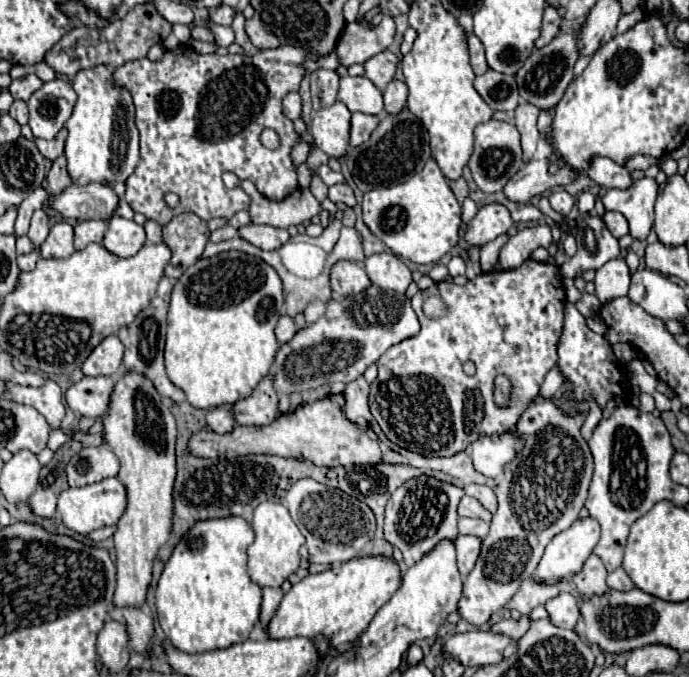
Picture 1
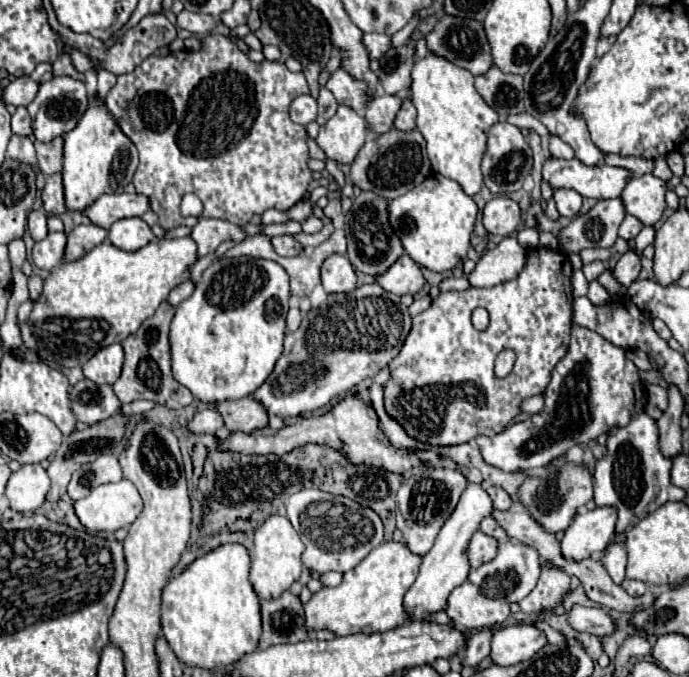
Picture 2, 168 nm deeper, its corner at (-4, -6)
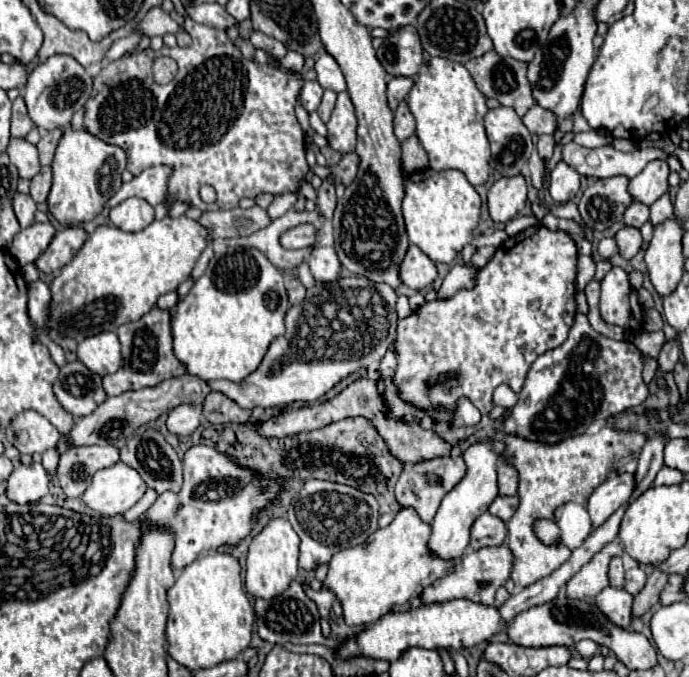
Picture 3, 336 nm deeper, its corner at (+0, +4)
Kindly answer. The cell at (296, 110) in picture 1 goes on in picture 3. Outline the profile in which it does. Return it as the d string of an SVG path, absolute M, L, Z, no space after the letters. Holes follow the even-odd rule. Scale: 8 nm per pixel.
M305 82L305 86L301 88L301 94L299 94L299 100L307 112L313 112L313 110L317 110L321 96L323 96L323 88L319 86L319 82Z

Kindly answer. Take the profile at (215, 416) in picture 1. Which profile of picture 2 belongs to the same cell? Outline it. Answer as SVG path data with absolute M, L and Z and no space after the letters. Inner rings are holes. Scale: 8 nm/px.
M205 408L193 416L193 420L187 424L187 430L193 434L215 434L223 426L221 414L215 408Z

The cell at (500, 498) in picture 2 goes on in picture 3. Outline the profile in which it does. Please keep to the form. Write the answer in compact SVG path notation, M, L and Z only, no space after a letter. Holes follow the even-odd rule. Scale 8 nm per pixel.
M499 462L497 466L497 484L501 496L515 496L517 494L517 472L509 468L509 464Z

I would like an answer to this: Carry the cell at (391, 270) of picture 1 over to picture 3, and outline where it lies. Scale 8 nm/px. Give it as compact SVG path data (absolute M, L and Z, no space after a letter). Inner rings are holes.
M411 244L401 262L399 270L401 282L413 290L423 290L435 280L435 276L437 276L435 264L417 246Z

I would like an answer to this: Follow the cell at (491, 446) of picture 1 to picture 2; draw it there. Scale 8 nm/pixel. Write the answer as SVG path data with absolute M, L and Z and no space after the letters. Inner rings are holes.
M573 324L571 342L569 342L567 354L553 368L553 374L551 374L549 386L543 392L543 398L545 398L543 410L533 414L529 420L515 422L515 424L507 426L497 436L475 438L477 446L481 448L481 454L483 454L485 462L489 462L491 466L501 468L505 472L531 470L531 468L547 466L555 458L563 456L569 448L573 448L577 444L589 444L591 440L595 440L597 436L609 432L611 428L627 426L637 414L641 414L645 410L645 404L647 404L643 382L639 378L639 370L627 358L625 350L613 346L611 342L601 338L597 332L593 332L589 328L583 328L583 326L577 326L577 324Z

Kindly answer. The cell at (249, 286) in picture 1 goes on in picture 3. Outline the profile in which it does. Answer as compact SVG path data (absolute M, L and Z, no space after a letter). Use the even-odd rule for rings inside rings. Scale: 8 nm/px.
M215 240L215 256L209 260L205 274L193 284L189 294L179 300L175 316L171 318L173 352L185 370L201 380L229 380L241 382L257 370L271 342L285 334L283 318L287 312L287 290L281 272L257 248L231 248L225 240Z

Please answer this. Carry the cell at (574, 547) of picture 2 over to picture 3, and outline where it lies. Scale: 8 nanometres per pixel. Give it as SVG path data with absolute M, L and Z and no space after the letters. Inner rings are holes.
M625 472L621 476L609 476L593 490L587 500L587 512L591 516L593 528L599 528L621 504L629 500L633 486L633 474Z

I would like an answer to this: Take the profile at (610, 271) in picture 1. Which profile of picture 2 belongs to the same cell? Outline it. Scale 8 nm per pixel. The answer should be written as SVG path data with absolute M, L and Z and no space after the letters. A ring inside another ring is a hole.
M631 248L631 250L627 250L627 252L619 258L619 262L617 262L613 274L615 274L615 278L617 278L621 284L629 286L629 284L637 278L639 270L641 270L641 256L635 252L635 248Z

